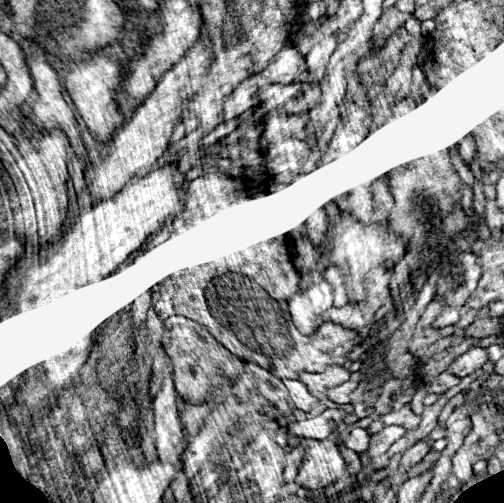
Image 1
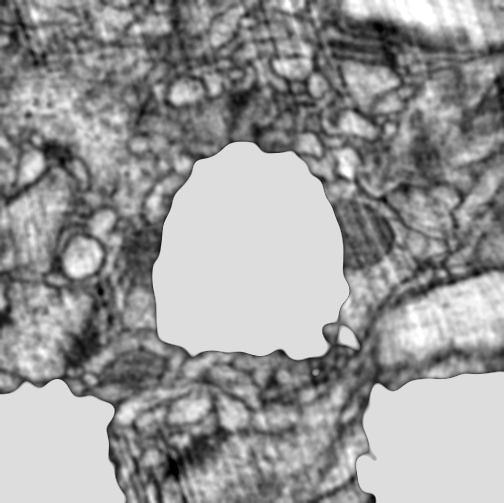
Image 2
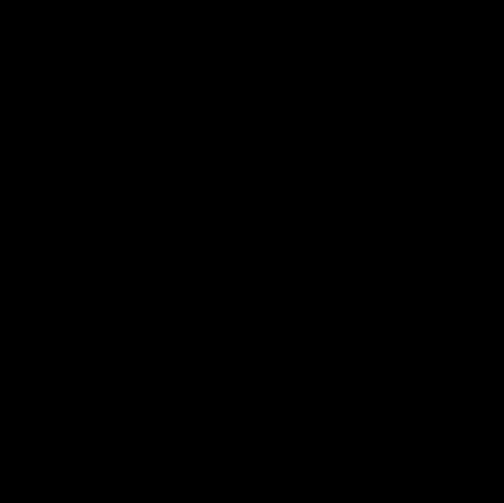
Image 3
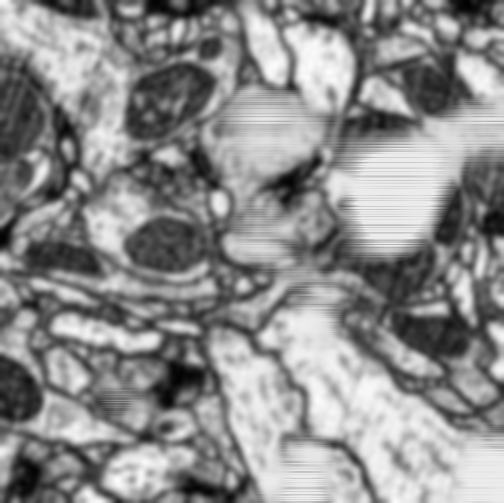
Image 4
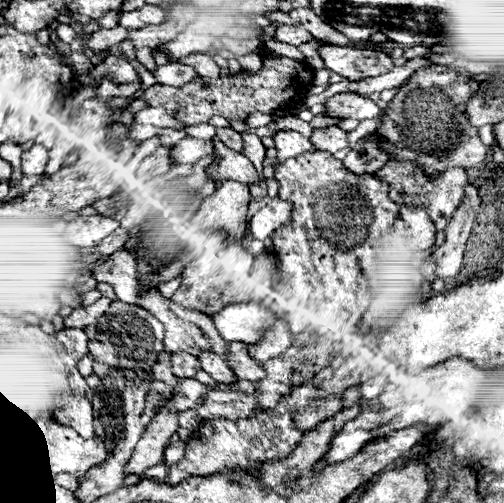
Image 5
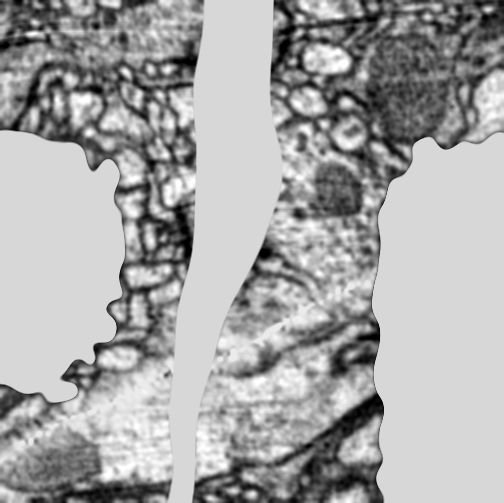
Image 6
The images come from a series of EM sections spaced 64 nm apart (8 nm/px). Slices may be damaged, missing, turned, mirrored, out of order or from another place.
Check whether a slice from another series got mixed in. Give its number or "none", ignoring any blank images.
4

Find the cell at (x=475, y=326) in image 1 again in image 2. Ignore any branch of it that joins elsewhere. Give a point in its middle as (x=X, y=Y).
(x=151, y=125)

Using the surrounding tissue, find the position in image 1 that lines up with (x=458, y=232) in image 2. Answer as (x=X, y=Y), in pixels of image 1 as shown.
(x=155, y=337)

